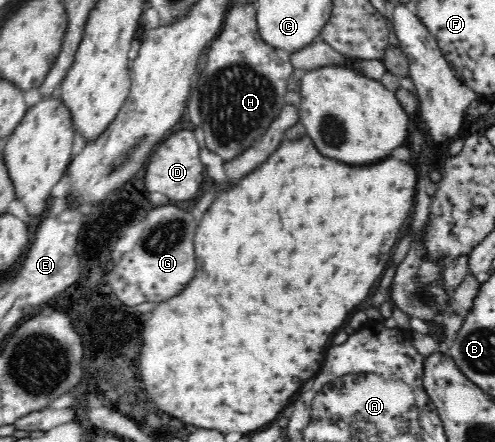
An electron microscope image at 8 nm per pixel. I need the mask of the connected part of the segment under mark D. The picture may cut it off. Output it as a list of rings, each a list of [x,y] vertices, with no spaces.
[[[181,130],[173,136],[169,136],[157,152],[153,152],[149,164],[147,164],[147,174],[145,174],[145,188],[149,192],[161,192],[171,200],[189,200],[197,196],[201,184],[203,184],[203,164],[199,160],[199,144],[193,132]]]

